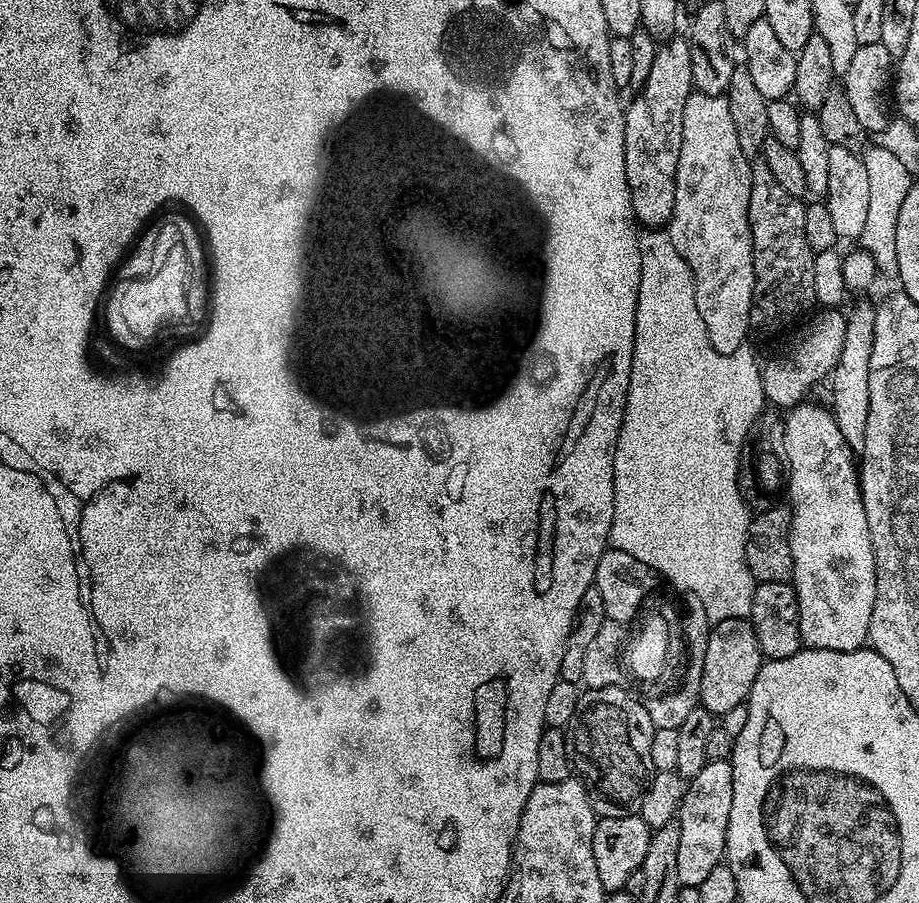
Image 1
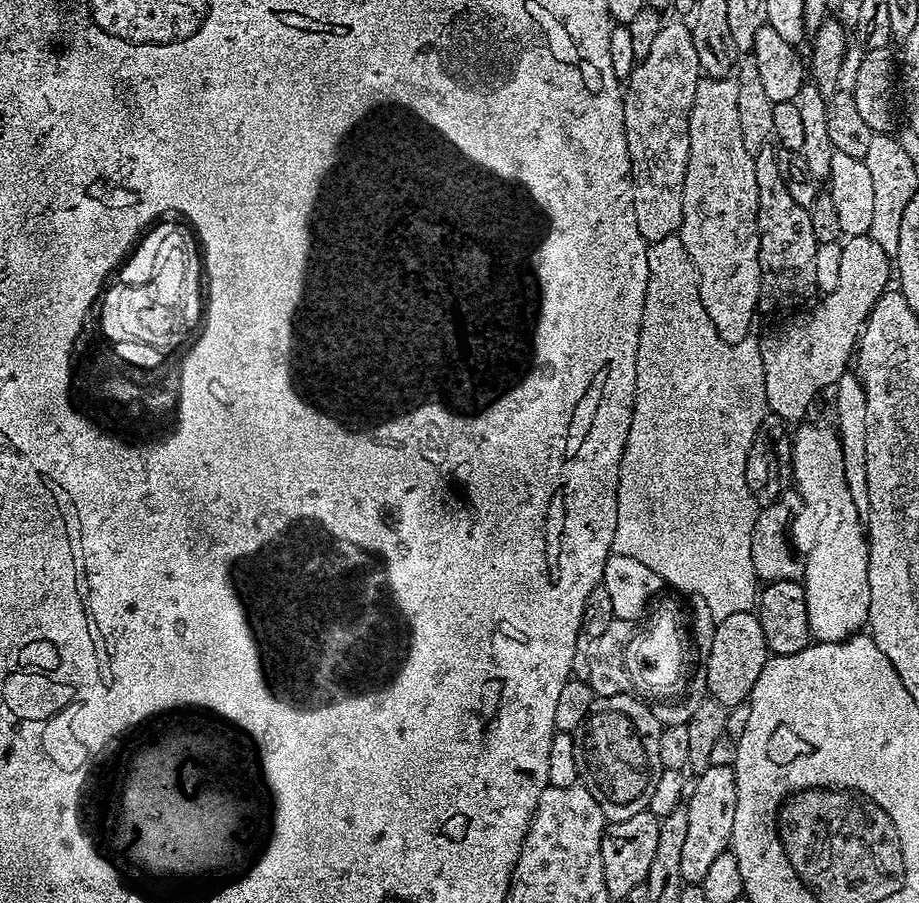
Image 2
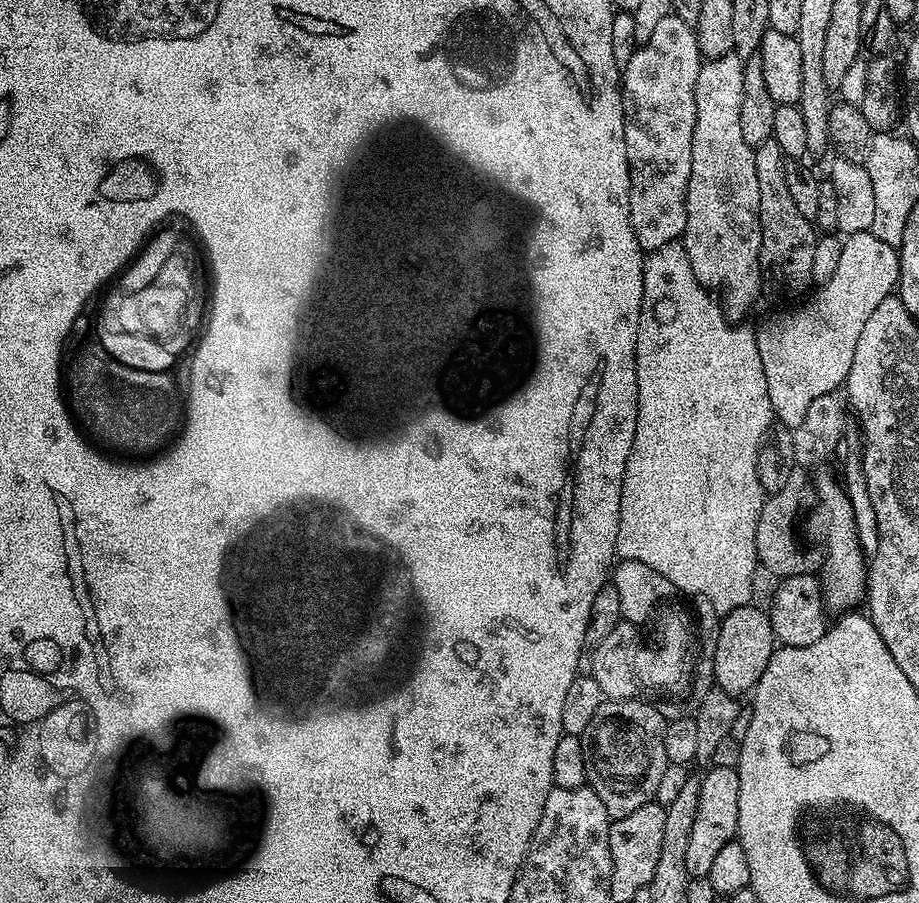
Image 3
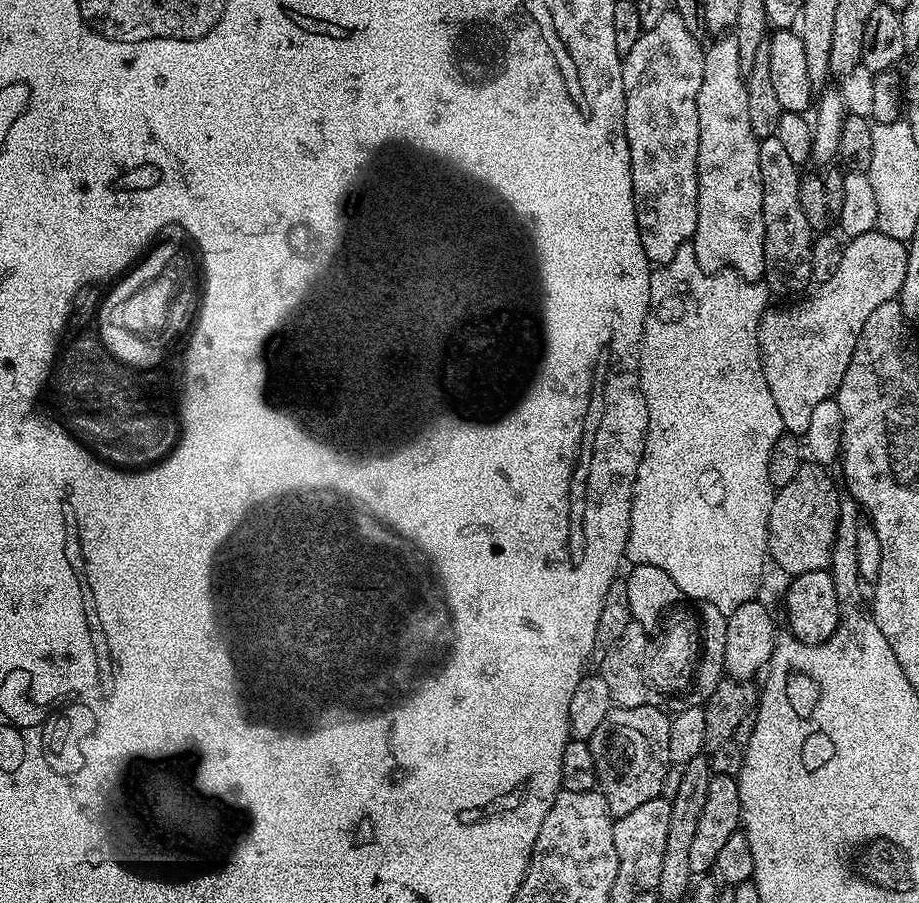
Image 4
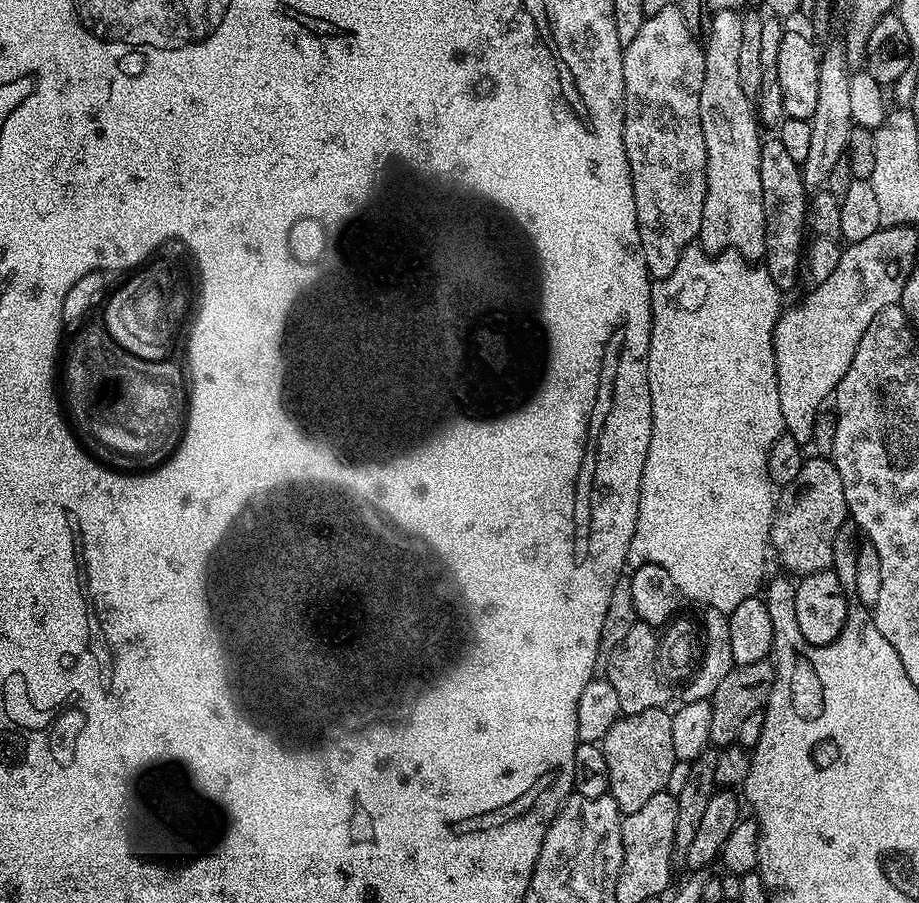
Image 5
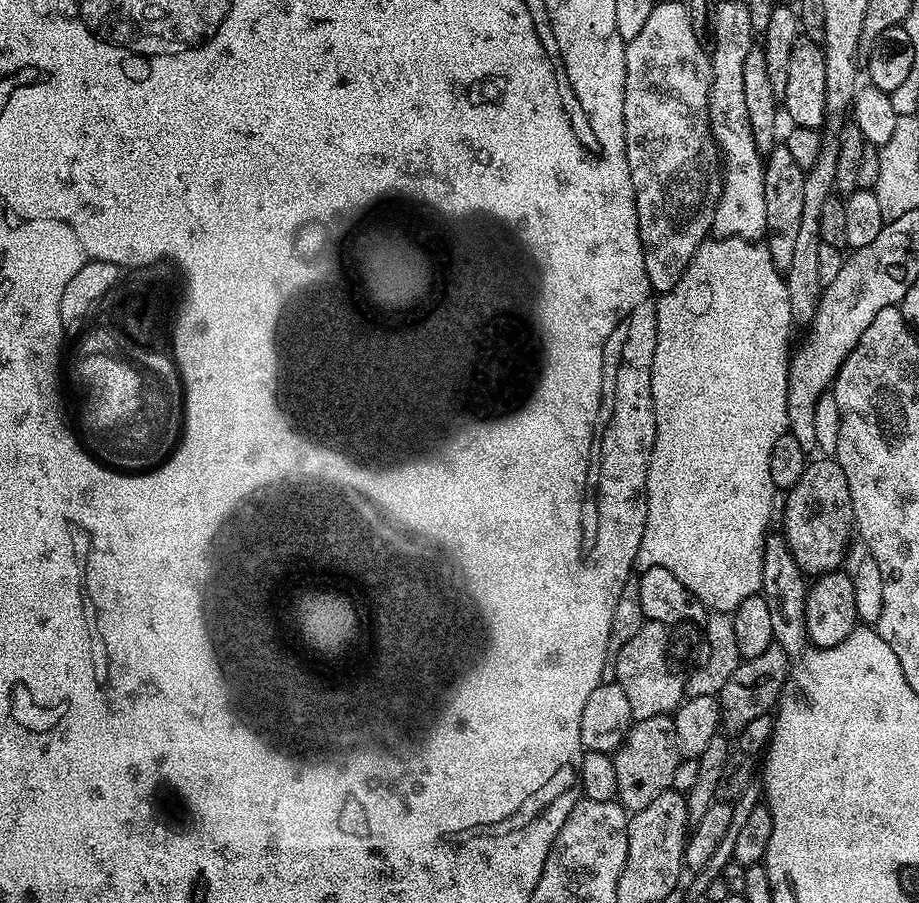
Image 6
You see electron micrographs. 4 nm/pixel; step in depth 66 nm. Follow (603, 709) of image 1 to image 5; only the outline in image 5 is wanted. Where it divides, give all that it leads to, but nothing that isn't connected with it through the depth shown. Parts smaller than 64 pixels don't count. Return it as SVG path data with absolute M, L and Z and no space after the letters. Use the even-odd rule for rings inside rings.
M664 708L642 710L642 714L621 715L604 735L602 747L608 771L608 790L618 802L621 813L641 808L654 794L665 791L677 758L674 741L670 739L672 712Z

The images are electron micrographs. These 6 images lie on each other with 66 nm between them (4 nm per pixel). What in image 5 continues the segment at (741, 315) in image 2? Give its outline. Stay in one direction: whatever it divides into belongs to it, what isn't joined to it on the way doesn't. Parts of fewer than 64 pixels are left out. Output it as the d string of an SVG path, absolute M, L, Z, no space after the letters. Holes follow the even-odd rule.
M737 10L712 12L712 25L708 39L703 41L704 81L700 95L700 121L702 138L706 138L706 202L702 208L702 226L698 237L699 247L709 254L734 251L756 262L764 254L764 203L762 202L762 174L758 174L761 125L754 111L753 101L742 94L738 83L738 49L742 47L744 16Z

